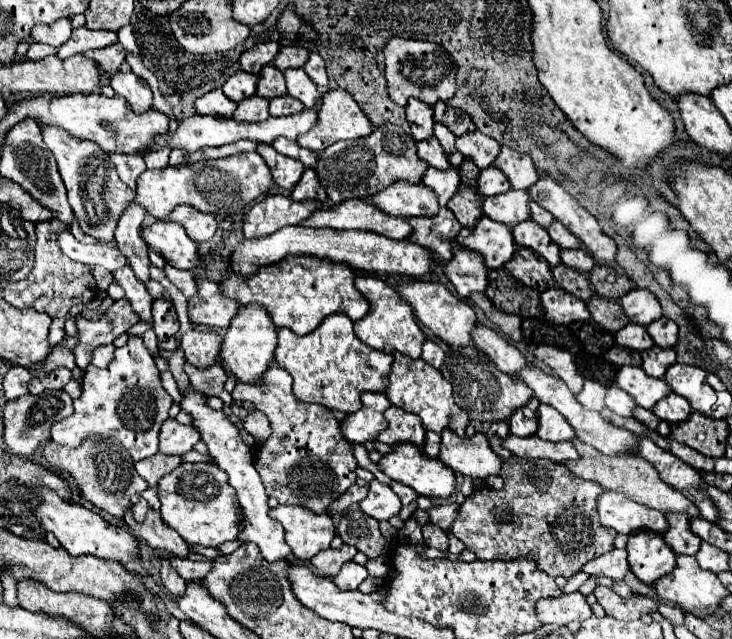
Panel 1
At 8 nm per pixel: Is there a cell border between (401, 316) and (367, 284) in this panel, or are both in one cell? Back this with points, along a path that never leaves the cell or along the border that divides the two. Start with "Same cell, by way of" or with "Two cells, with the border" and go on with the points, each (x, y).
Same cell, by way of (378, 303)

